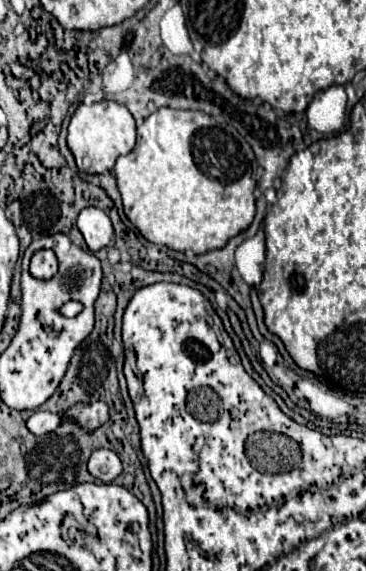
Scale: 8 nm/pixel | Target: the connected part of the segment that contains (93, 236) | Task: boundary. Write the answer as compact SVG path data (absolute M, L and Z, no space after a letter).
M97 207L83 209L83 213L77 217L77 227L93 253L107 247L113 239L113 225L109 221L109 215Z

